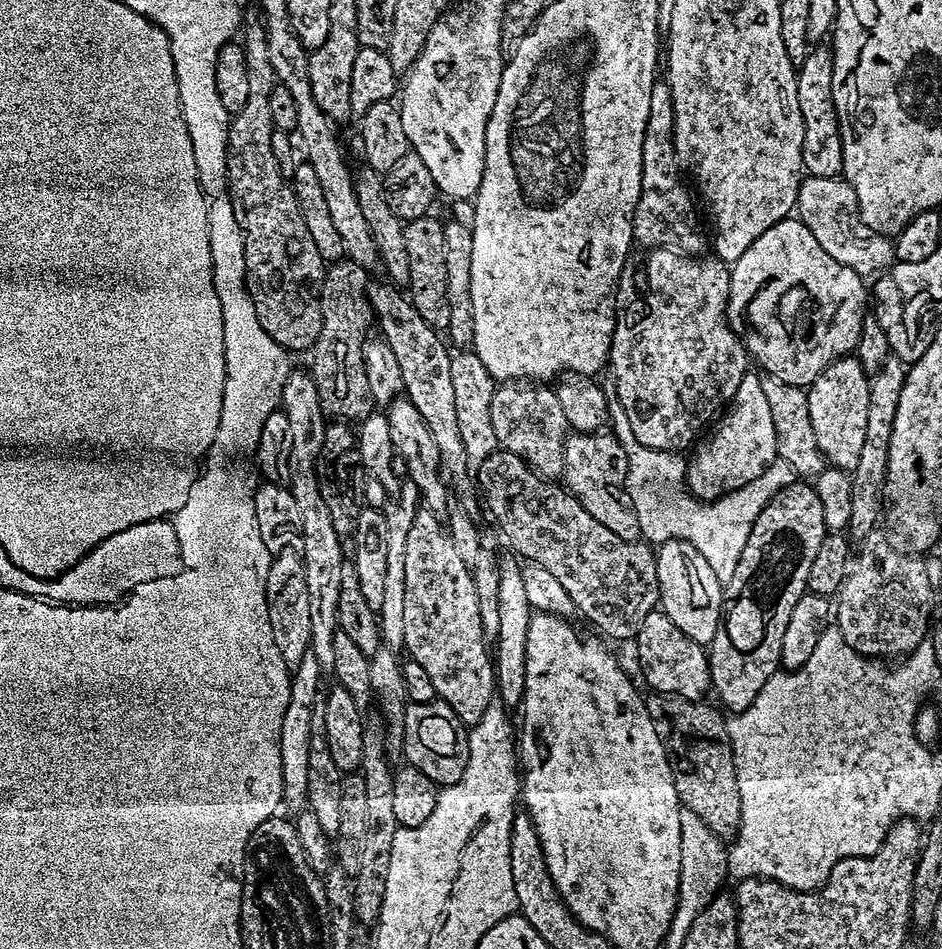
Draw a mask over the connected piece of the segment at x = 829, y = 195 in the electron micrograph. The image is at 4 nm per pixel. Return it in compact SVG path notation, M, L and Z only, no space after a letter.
M805 175L797 192L795 215L807 230L814 234L815 241L826 254L844 266L855 268L864 278L879 277L894 263L893 241L886 236L878 236L867 231L860 222L860 207L854 190L847 180L839 175L834 177L814 177Z

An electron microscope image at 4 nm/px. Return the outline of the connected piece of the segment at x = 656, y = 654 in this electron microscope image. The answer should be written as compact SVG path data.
M663 610L646 614L634 641L636 656L640 659L640 672L652 692L661 692L682 699L703 701L709 695L714 675L708 669L705 645L694 642L670 622Z

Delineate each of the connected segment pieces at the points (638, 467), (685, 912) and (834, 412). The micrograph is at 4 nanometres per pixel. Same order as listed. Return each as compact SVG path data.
M635 451L628 452L628 467L633 473L640 472L638 511L641 524L658 524L658 546L668 539L685 539L709 560L720 560L724 554L742 554L754 526L750 520L758 518L763 508L783 489L780 484L772 484L772 488L768 488L768 472L776 476L780 468L792 468L790 462L777 458L762 470L762 474L746 482L746 486L705 502L697 500L687 488L676 492L676 460L672 460L675 451Z
M681 813L680 858L678 907L675 921L682 928L692 924L694 918L712 903L723 889L723 882L728 878L727 849L723 841L692 813Z
M839 378L836 381L815 379L807 389L807 406L814 438L818 441L829 465L851 472L858 464L864 435L866 435L867 407L869 406L869 379L851 380Z

